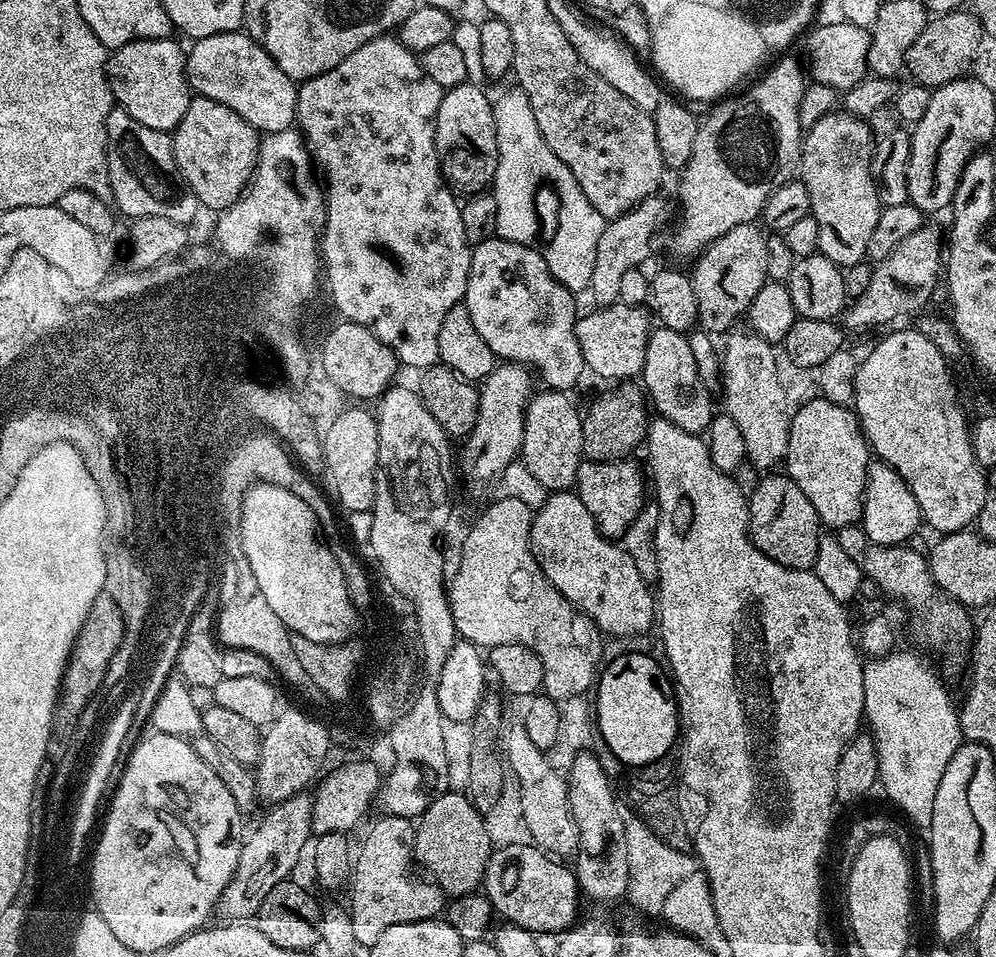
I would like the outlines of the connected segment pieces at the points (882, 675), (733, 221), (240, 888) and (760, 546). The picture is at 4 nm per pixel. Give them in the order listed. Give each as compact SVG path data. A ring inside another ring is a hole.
M893 650L875 662L864 664L862 694L864 695L864 720L872 729L870 735L876 744L879 787L904 811L904 816L920 830L927 830L934 818L934 794L938 794L938 782L950 763L950 758L960 748L960 713L957 705L952 705L952 696L940 676L919 656L921 653Z
M786 59L776 60L770 74L760 76L756 84L744 90L748 92L741 91L736 101L721 99L699 121L700 129L694 138L690 162L682 170L684 181L680 184L680 208L684 217L672 236L672 248L678 255L695 257L722 238L726 230L753 223L763 213L770 194L797 175L802 147L800 103L806 87L806 68L801 61L800 65L796 60Z
M308 794L281 800L279 804L267 809L269 812L265 814L264 821L253 832L251 829L245 835L244 845L238 854L238 866L216 904L216 912L224 915L225 921L251 921L258 906L262 906L266 899L266 894L270 894L270 890L274 890L278 882L293 875L292 871L300 860L300 851L309 847L310 837L313 835L312 801L313 797Z
M786 474L761 475L758 486L747 497L748 535L752 537L758 550L774 562L787 568L812 570L816 567L818 546L822 535L822 525L810 498L798 490L798 486Z

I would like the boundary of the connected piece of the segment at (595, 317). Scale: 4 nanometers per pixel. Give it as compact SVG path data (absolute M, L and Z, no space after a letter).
M617 302L608 308L597 307L592 310L596 312L588 312L585 316L583 313L576 321L576 337L585 369L604 380L612 380L608 382L628 382L643 373L648 333L654 327L647 307L635 308L624 303Z

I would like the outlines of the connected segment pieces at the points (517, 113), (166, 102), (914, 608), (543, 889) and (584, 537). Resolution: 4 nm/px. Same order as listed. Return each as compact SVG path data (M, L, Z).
M518 87L495 97L492 105L494 130L498 138L498 166L490 188L498 202L496 236L536 248L546 262L550 274L573 294L588 292L594 274L594 257L598 238L606 218L590 206L590 198L582 194L578 178L570 174L566 162L546 146L530 110L530 98Z
M172 38L131 40L120 48L111 49L108 58L108 85L113 101L124 108L134 122L142 122L142 126L150 126L150 130L169 134L176 131L193 98L184 69L186 52L174 41Z
M860 526L839 529L838 539L842 550L846 550L846 554L850 554L854 562L858 562L861 572L867 579L874 581L884 596L886 594L890 599L904 604L909 618L912 619L912 636L921 644L919 647L933 648L944 655L946 663L953 664L956 668L963 664L965 667L974 639L974 620L968 617L971 616L969 609L937 586L925 555L923 558L920 553L908 548L912 546L876 544Z
M535 844L510 845L496 848L484 871L483 895L492 903L493 913L504 915L503 919L510 924L525 928L527 932L556 932L563 934L577 923L576 911L582 903L582 893L576 880L576 873L567 863L553 858L549 853L541 851Z
M575 491L549 493L546 502L538 508L532 517L531 550L539 568L546 574L547 580L559 590L559 593L580 612L586 613L598 625L605 637L615 638L640 636L648 627L653 627L657 619L656 597L649 581L638 574L634 567L634 558L615 539L601 534L590 510Z

